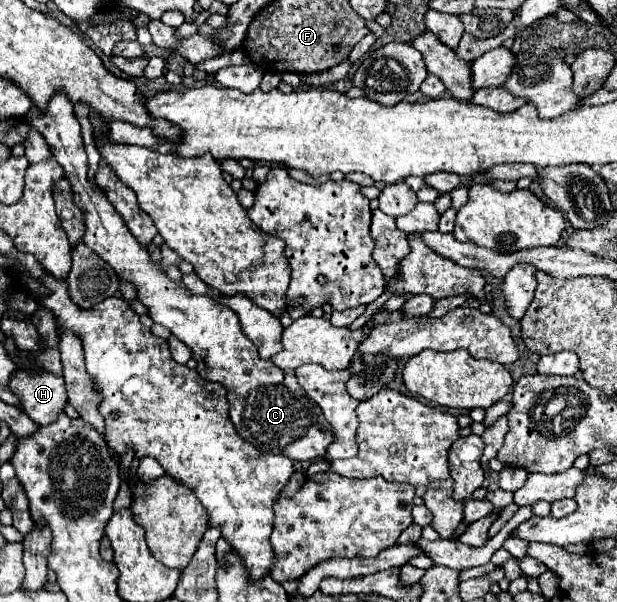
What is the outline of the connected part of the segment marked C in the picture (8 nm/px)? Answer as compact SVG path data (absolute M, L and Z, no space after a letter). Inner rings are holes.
M56 94L46 114L30 108L26 114L28 122L40 130L46 138L52 154L64 168L64 176L70 180L74 190L74 202L84 212L84 244L94 250L104 262L108 262L122 280L128 280L138 290L138 300L150 310L150 318L156 324L166 326L178 340L182 340L190 350L192 358L198 362L198 374L204 380L218 382L228 390L230 420L234 422L240 438L262 452L284 454L294 462L314 462L324 456L326 446L332 442L332 430L322 410L312 402L294 374L282 372L270 360L258 356L256 346L244 336L238 316L218 304L210 294L194 296L184 284L176 284L162 272L160 264L154 264L148 250L138 246L132 232L126 228L120 214L108 202L104 192L90 186L86 180L88 160L82 144L80 124L74 116L74 106L64 94Z

